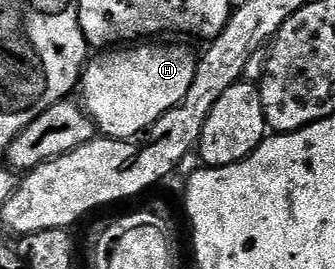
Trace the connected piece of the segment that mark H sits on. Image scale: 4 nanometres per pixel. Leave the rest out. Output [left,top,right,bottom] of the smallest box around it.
[79,44,198,138]

